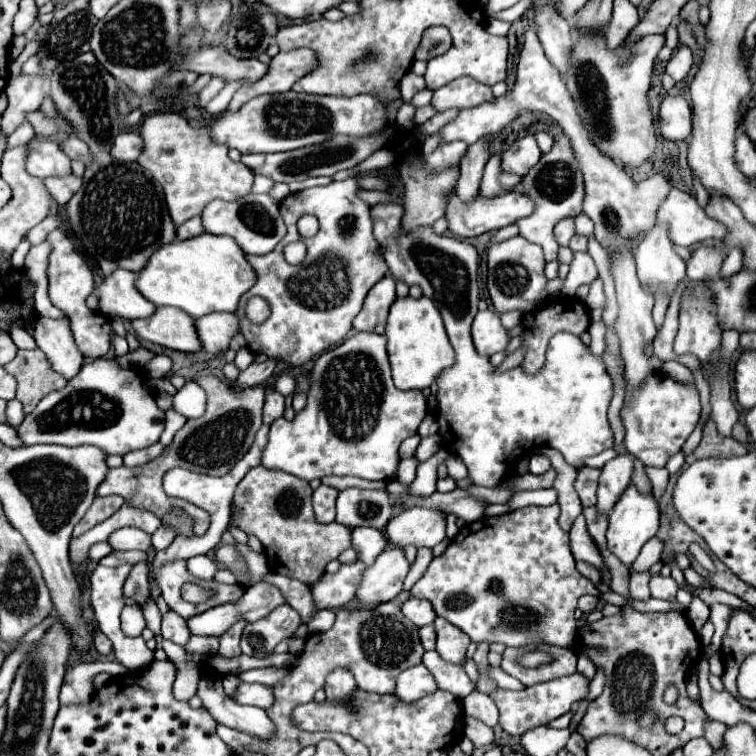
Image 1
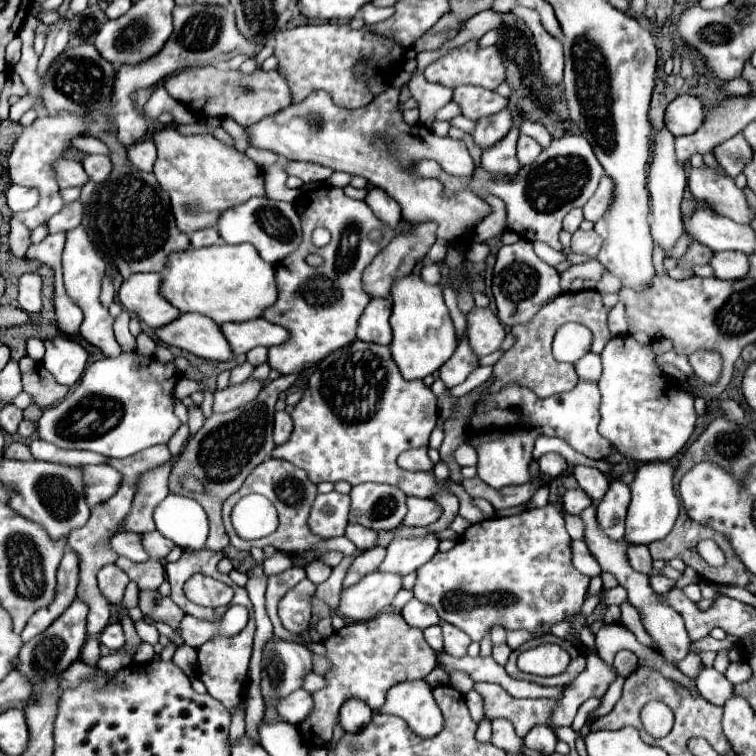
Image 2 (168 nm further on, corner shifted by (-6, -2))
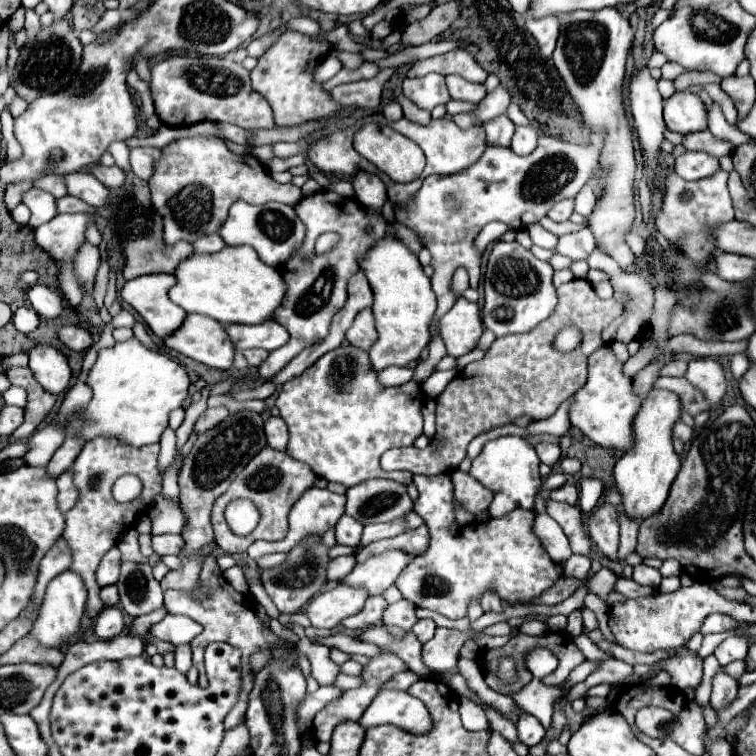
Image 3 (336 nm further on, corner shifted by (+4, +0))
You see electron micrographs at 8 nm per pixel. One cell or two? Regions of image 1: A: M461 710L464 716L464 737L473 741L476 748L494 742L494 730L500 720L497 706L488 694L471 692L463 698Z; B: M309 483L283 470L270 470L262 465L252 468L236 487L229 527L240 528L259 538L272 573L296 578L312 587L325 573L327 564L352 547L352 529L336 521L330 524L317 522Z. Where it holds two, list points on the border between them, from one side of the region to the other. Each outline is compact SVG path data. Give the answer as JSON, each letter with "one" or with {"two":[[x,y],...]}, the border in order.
{"A":{"two":[[464,717],[466,715],[476,717],[492,728]]},"B":"one"}

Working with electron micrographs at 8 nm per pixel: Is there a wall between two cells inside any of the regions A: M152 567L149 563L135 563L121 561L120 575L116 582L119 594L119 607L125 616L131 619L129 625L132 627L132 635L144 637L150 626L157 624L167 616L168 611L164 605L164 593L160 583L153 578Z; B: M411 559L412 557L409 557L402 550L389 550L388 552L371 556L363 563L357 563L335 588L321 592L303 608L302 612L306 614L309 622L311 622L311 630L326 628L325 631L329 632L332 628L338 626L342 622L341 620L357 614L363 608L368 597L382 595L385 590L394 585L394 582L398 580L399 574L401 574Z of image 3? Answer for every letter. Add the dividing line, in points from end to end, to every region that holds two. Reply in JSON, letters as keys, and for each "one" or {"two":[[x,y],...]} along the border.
{"A":{"two":[[164,605],[147,613],[131,619]]},"B":{"two":[[339,583],[354,588],[362,588],[368,596]]}}

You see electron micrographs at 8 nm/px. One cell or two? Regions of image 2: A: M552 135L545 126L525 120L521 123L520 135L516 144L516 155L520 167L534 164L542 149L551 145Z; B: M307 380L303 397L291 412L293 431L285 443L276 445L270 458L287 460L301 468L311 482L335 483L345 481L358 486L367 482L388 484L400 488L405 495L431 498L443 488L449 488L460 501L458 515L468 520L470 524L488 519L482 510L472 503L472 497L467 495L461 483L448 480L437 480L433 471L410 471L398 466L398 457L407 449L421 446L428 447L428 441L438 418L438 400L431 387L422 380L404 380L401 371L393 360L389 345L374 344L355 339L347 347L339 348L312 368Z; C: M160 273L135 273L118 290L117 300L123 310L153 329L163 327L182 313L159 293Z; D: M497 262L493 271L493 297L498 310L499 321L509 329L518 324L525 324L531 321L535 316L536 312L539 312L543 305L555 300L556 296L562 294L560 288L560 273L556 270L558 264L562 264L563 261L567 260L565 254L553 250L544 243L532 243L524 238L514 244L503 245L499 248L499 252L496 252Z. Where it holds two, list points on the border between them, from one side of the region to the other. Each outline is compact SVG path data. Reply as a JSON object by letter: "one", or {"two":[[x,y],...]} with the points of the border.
{"A":{"two":[[520,134],[525,133],[529,135],[542,148]]},"B":"one","C":"one","D":{"two":[[533,243],[534,251],[555,268]]}}

